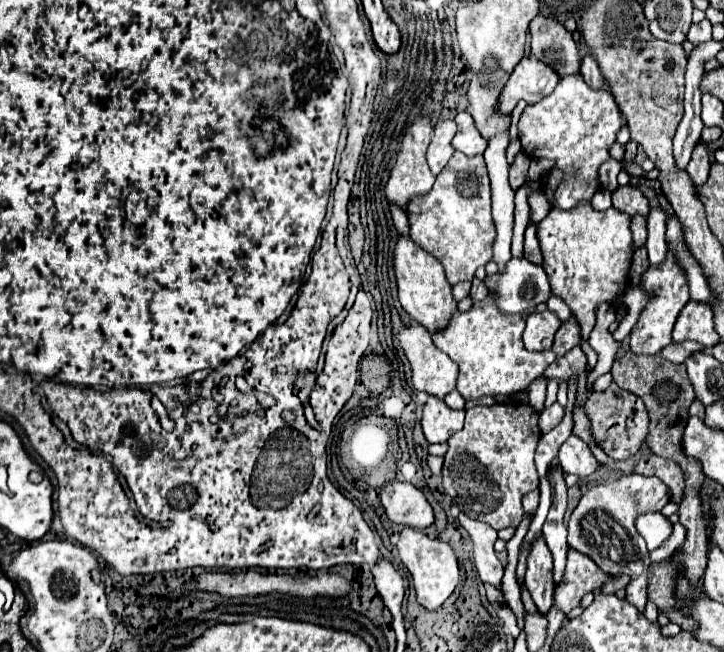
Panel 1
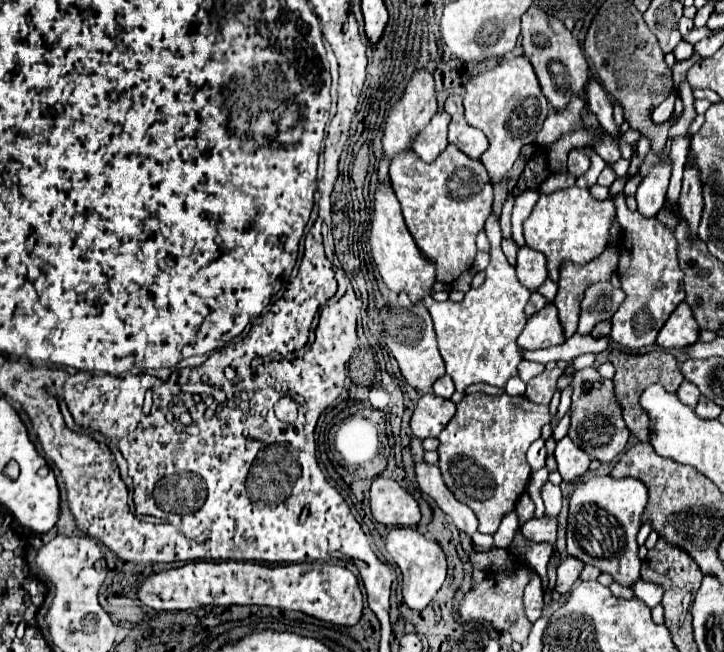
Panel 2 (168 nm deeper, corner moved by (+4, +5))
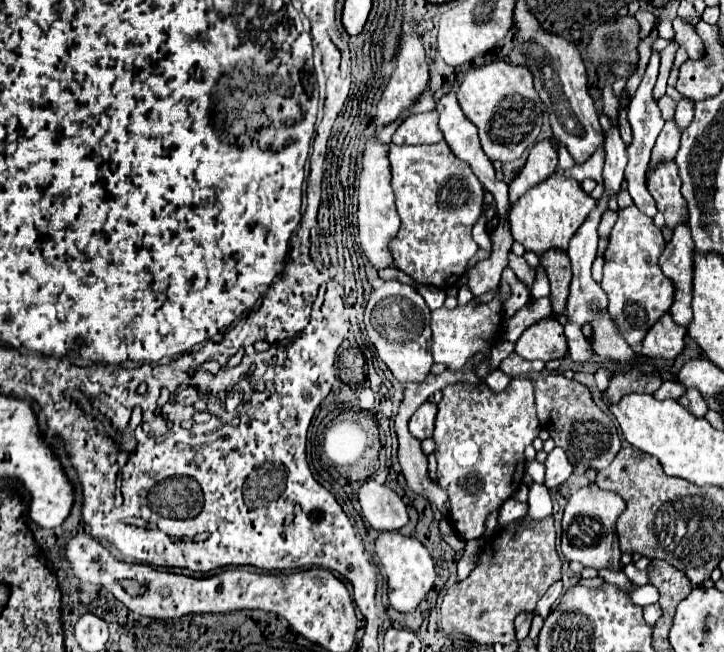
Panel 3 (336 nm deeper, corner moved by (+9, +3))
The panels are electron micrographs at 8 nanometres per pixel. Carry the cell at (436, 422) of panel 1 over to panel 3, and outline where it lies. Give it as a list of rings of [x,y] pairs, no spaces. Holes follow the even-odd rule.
[[[423,402],[417,412],[411,416],[409,420],[409,430],[415,438],[425,440],[431,438],[433,434],[433,422],[435,422],[435,414],[437,414],[437,406],[431,402]]]

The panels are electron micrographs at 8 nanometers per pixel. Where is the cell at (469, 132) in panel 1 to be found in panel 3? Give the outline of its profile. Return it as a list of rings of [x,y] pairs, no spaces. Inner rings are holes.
[[[455,92],[443,94],[443,96],[439,98],[435,110],[439,112],[439,126],[441,126],[441,132],[443,132],[445,140],[447,140],[447,144],[449,144],[449,148],[453,150],[453,154],[455,154],[457,158],[461,158],[463,162],[467,162],[467,164],[471,166],[471,170],[473,170],[475,176],[481,180],[481,184],[495,196],[497,216],[499,216],[499,220],[505,220],[507,214],[509,214],[509,196],[507,196],[507,188],[509,188],[509,186],[503,184],[503,182],[499,182],[499,180],[495,178],[495,168],[493,168],[491,160],[485,158],[485,154],[483,154],[483,150],[481,150],[481,144],[479,144],[479,138],[477,138],[477,128],[473,126],[473,122],[469,122],[469,120],[465,118],[465,114],[463,114],[463,110],[459,108],[459,102],[457,102],[457,98],[455,98]]]

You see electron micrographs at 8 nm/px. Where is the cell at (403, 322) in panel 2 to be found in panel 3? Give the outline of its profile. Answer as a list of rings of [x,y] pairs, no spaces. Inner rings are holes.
[[[387,280],[379,288],[373,288],[369,296],[363,314],[367,336],[373,342],[379,358],[401,384],[423,382],[433,366],[429,320],[431,312],[425,300],[409,284],[401,284],[399,280]]]

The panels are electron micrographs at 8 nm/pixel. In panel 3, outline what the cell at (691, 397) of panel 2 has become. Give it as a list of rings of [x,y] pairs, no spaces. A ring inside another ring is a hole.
[[[667,380],[667,382],[661,384],[661,388],[659,388],[653,396],[655,396],[657,400],[661,400],[661,398],[673,398],[673,400],[677,400],[683,392],[685,392],[685,386],[681,386],[681,382]]]

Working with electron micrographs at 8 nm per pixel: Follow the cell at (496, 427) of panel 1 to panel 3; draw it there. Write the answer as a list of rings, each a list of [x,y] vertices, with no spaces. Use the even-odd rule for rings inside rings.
[[[517,376],[509,382],[503,392],[493,392],[485,382],[477,386],[467,382],[457,382],[443,390],[443,398],[437,404],[437,418],[435,418],[435,432],[433,440],[437,444],[435,458],[437,458],[437,484],[449,494],[449,522],[459,538],[473,540],[481,538],[485,530],[485,518],[489,512],[503,506],[503,502],[519,488],[523,474],[525,474],[525,456],[523,450],[539,436],[539,420],[535,414],[533,402],[533,384],[525,376]]]

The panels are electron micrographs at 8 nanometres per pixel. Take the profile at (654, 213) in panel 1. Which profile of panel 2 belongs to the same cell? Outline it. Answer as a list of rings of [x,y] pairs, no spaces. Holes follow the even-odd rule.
[[[664,158],[664,162],[660,166],[654,166],[638,186],[636,202],[638,202],[638,212],[642,216],[654,218],[656,212],[664,206],[668,180],[670,180],[670,162],[668,158]]]

